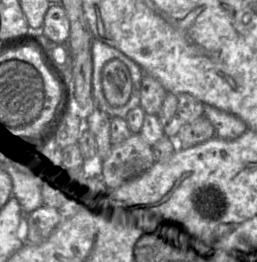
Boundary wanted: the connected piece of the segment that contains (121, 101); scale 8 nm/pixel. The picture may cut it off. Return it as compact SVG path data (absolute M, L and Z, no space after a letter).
M119 59L108 61L102 72L102 88L111 106L125 105L133 91L128 67Z

